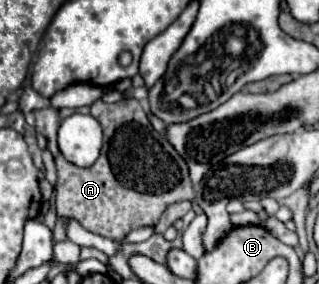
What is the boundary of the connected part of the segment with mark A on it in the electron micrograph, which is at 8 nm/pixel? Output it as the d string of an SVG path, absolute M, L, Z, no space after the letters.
M137 99L91 105L91 115L103 127L103 149L99 161L91 169L79 169L65 161L59 153L57 167L57 215L73 217L87 231L123 239L129 231L143 225L157 225L161 213L177 201L193 199L193 187L185 161L175 153L171 143L157 133Z

